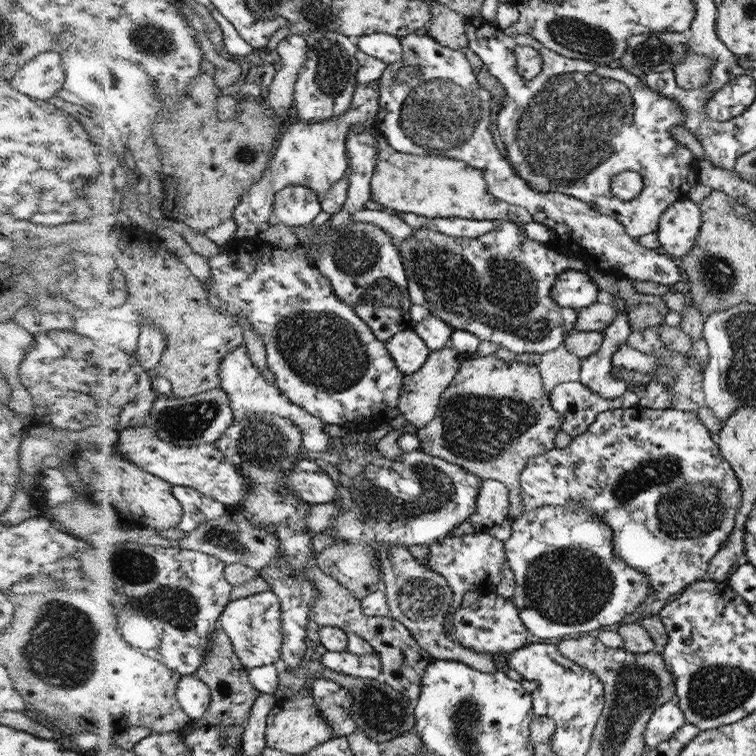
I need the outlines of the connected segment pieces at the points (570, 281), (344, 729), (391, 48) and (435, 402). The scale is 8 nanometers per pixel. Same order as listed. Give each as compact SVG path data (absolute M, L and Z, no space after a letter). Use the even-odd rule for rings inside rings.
M567 270L555 280L552 296L560 305L580 310L598 302L599 291L586 272Z
M319 678L313 683L312 691L323 715L334 727L335 737L358 732L350 714L353 698L346 687L334 680Z
M386 33L362 35L357 38L359 50L372 58L377 58L388 65L394 65L403 58L400 38Z
M450 345L438 350L432 350L427 362L419 371L404 376L403 392L400 393L399 412L410 424L418 429L426 426L437 413L440 397L455 377L462 361L462 355L456 352Z

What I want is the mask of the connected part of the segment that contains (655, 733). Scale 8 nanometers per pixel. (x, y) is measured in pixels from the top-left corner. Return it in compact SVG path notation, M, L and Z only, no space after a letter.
M673 699L657 708L647 724L644 737L650 749L672 739L675 733L687 724L686 714Z

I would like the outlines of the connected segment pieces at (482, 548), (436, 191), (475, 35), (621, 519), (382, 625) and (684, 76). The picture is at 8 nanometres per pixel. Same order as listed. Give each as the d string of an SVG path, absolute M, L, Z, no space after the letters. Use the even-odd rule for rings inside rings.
M470 533L462 536L448 536L440 542L429 546L430 553L427 567L441 574L450 585L453 593L453 604L450 611L456 611L464 594L476 592L480 595L495 593L502 578L502 564L506 562L504 544L488 533Z
M373 128L378 142L378 163L370 179L370 196L374 202L396 210L426 218L460 217L468 220L502 220L532 222L526 208L508 204L492 196L486 178L478 168L464 161L432 155L412 155L398 152L388 145L382 132Z
M480 15L466 17L465 19L465 33L468 37L468 46L482 59L487 71L492 76L495 76L505 88L505 101L502 103L502 109L498 112L496 126L502 137L502 143L506 145L508 161L511 162L512 168L516 168L516 175L526 181L526 183L537 192L554 192L572 196L589 204L600 214L613 216L620 224L624 225L626 232L634 238L640 238L645 234L656 233L659 230L661 216L663 216L667 208L680 199L686 199L690 188L697 184L698 167L696 158L690 150L686 149L684 145L678 143L678 141L672 137L672 130L674 130L674 128L682 126L682 128L686 129L686 123L684 123L686 111L679 106L679 102L673 100L673 98L666 98L663 94L659 94L659 92L654 92L641 77L636 76L635 73L631 73L618 64L602 65L592 63L591 61L589 62L588 60L574 60L572 57L562 56L560 53L546 48L541 42L536 41L528 34L507 36L503 33L503 29L499 29L494 23L484 20ZM517 46L531 46L534 50L537 50L542 57L542 70L532 80L524 80L524 78L518 74L517 58L515 57L515 48ZM626 171L640 174L640 176L642 176L642 182L644 183L642 192L628 201L621 200L610 194L610 181L612 180L612 176Z
M639 405L630 408L617 408L601 412L597 419L587 428L584 434L573 437L571 443L564 448L554 448L542 455L533 457L522 472L523 500L525 511L548 506L588 505L597 515L600 515L612 528L616 555L626 561L632 568L637 568L646 574L651 582L653 600L666 600L675 593L682 592L689 584L704 581L709 578L710 564L715 554L723 547L735 523L743 489L739 477L735 475L730 462L722 455L719 445L712 440L708 429L694 411L677 409L650 409Z
M318 564L307 566L307 573L317 584L316 588L322 592L322 597L316 601L316 607L312 609L311 620L321 627L332 626L343 629L346 633L356 633L358 637L368 642L383 662L382 681L406 698L416 700L421 691L420 679L428 664L432 664L434 660L416 643L408 628L389 616L364 616L361 600L356 598L341 581L324 572Z
M694 53L680 62L675 70L675 81L686 90L700 88L710 80L713 60L706 55Z

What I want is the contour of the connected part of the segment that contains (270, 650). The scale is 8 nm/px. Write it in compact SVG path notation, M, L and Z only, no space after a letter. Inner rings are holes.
M273 591L234 600L223 616L221 629L230 634L238 657L250 672L267 665L277 665L282 659L285 645L283 602Z

